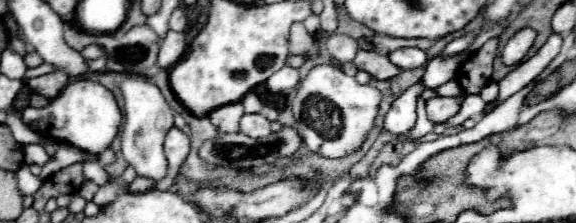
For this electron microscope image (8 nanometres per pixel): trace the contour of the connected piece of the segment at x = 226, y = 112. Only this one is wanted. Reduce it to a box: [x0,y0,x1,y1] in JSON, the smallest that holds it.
[211,103,237,133]

